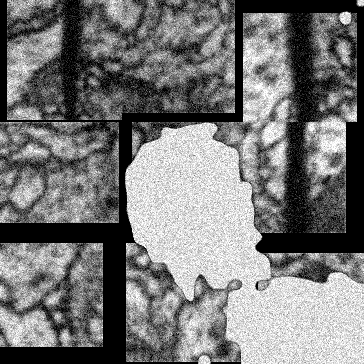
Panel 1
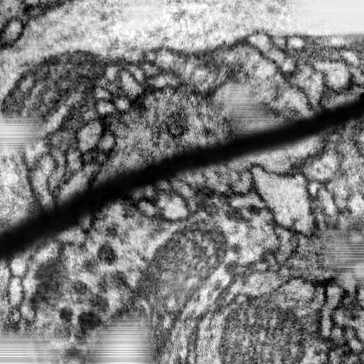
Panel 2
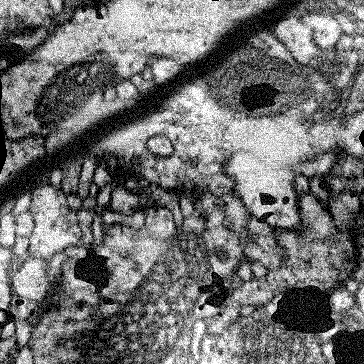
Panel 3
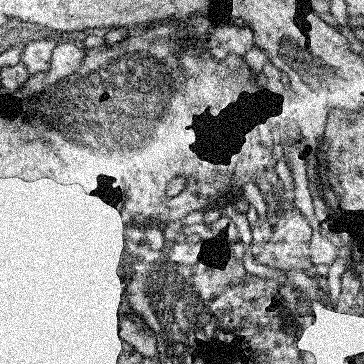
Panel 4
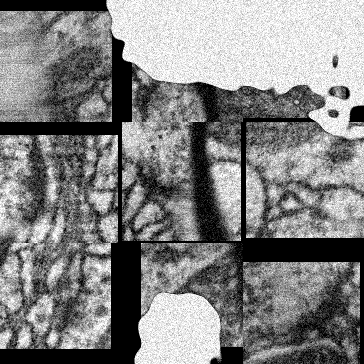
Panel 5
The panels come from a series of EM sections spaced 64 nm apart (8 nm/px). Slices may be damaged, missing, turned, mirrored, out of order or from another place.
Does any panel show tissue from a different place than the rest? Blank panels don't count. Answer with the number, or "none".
none

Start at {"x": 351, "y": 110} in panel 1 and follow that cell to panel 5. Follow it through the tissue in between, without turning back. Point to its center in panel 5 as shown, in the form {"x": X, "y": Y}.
{"x": 151, "y": 213}

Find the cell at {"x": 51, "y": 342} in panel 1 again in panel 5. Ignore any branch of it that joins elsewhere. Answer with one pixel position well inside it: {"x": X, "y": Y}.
{"x": 230, "y": 201}

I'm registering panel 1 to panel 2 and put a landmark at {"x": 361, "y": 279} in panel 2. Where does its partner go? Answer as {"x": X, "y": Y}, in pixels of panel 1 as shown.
{"x": 228, "y": 45}

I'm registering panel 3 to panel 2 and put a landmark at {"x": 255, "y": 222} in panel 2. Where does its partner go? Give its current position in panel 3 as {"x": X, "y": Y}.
{"x": 236, "y": 223}

